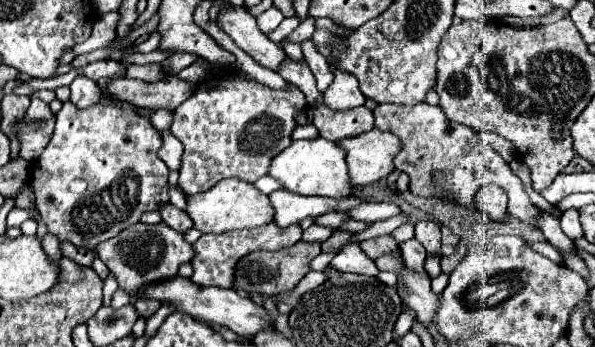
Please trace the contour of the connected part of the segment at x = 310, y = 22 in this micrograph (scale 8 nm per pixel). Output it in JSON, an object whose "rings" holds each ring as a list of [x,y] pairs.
{"rings":[[[308,16],[288,38],[292,40],[292,42],[302,42],[302,40],[306,40],[306,38],[312,38],[312,34],[314,34],[314,30],[316,30],[316,24],[314,24],[316,20],[312,18],[312,16]]]}

